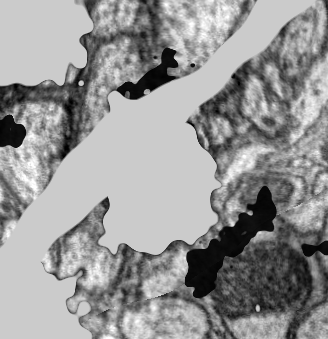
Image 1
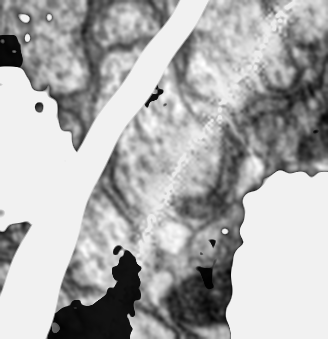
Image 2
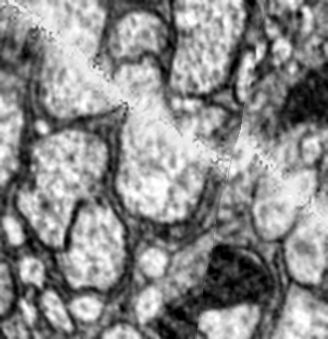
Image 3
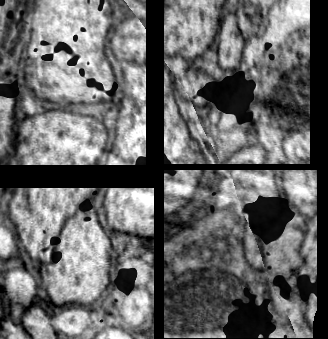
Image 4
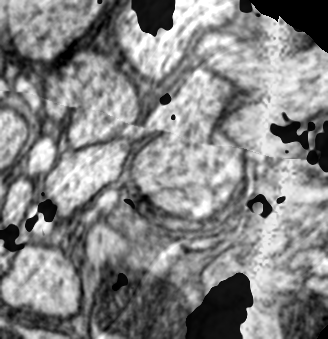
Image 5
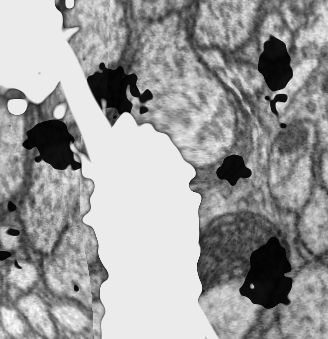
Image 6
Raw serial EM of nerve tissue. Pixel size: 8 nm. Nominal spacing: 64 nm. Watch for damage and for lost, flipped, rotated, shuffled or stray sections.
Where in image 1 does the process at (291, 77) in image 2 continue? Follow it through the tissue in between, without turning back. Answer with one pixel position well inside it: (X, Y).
(263, 110)

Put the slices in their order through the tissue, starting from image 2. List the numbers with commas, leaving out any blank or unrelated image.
2, 3, 4, 6, 5, 1

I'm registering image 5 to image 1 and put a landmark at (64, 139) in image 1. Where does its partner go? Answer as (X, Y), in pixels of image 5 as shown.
(145, 134)

